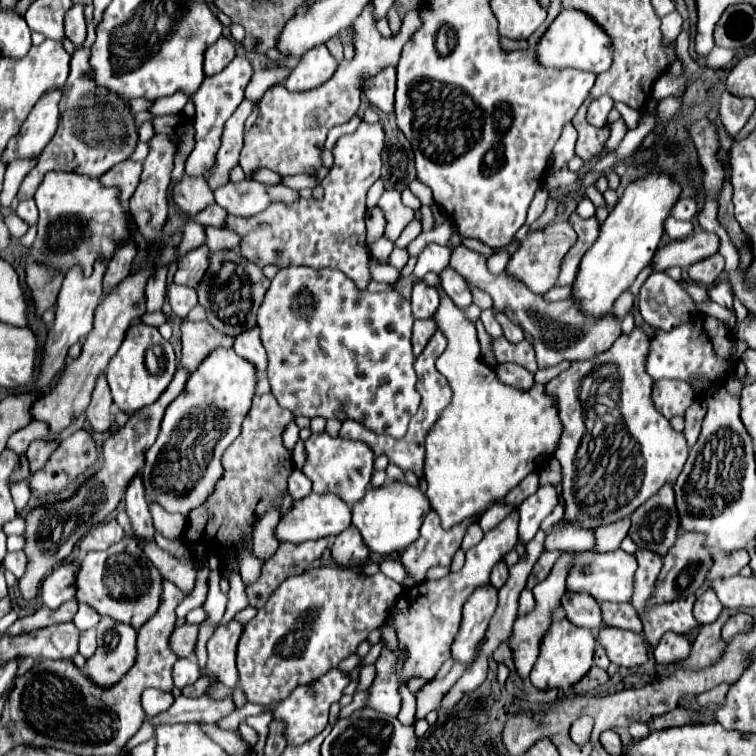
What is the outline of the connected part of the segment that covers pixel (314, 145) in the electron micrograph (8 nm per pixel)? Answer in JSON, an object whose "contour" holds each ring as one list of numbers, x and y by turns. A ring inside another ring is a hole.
{"contour":[[372,2,368,3,362,14,354,20,356,54,350,62,340,62,336,76,332,76,328,84,322,84,312,92,288,92,284,86,276,86,264,94,264,100,258,102,258,120,250,130,246,130,244,148,240,152,240,166,246,178,254,178,254,172,260,168,268,168,282,176,314,176,322,168,322,152,328,130,356,116,364,82,370,76,376,76,382,68,396,66,400,60,402,46,410,40,416,28,422,26,420,10,412,10,406,14,404,28,400,34,382,38,374,26,373,9]]}

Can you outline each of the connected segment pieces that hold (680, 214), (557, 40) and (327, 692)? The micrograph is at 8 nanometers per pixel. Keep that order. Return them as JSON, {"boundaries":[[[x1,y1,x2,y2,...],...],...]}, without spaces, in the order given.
{"boundaries":[[[680,198,678,204,674,204,672,208,672,216,676,220,692,220,696,214,700,212,696,198]],[[564,8,558,18,550,24,546,34,540,38,540,44,536,48,538,58,544,66,554,68,578,68,592,74,606,72,612,64,612,40,600,28,600,24,594,22,594,18,582,10,576,8]],[[330,668,324,676,308,682,308,684,300,684,292,690,292,694,284,700,280,700,274,706,266,706,264,712,272,712,274,720,284,722,284,738,288,742,288,746,300,746,306,740,314,738,318,732,322,732,326,728,328,722,328,708,332,706,332,702,338,702,342,698,342,690,350,684,350,674,344,674,340,668]]]}

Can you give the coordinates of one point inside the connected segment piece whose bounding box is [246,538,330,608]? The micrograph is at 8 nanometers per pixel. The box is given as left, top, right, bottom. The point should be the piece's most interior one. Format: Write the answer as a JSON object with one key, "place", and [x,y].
{"place":[291,559]}

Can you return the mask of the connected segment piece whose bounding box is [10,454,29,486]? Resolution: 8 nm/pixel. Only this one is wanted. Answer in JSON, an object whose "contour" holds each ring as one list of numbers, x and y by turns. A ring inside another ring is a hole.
{"contour":[[26,455,20,456,20,466,19,468,13,473,10,479,10,485,15,485,22,480,24,480,29,474,29,462,27,460]]}

